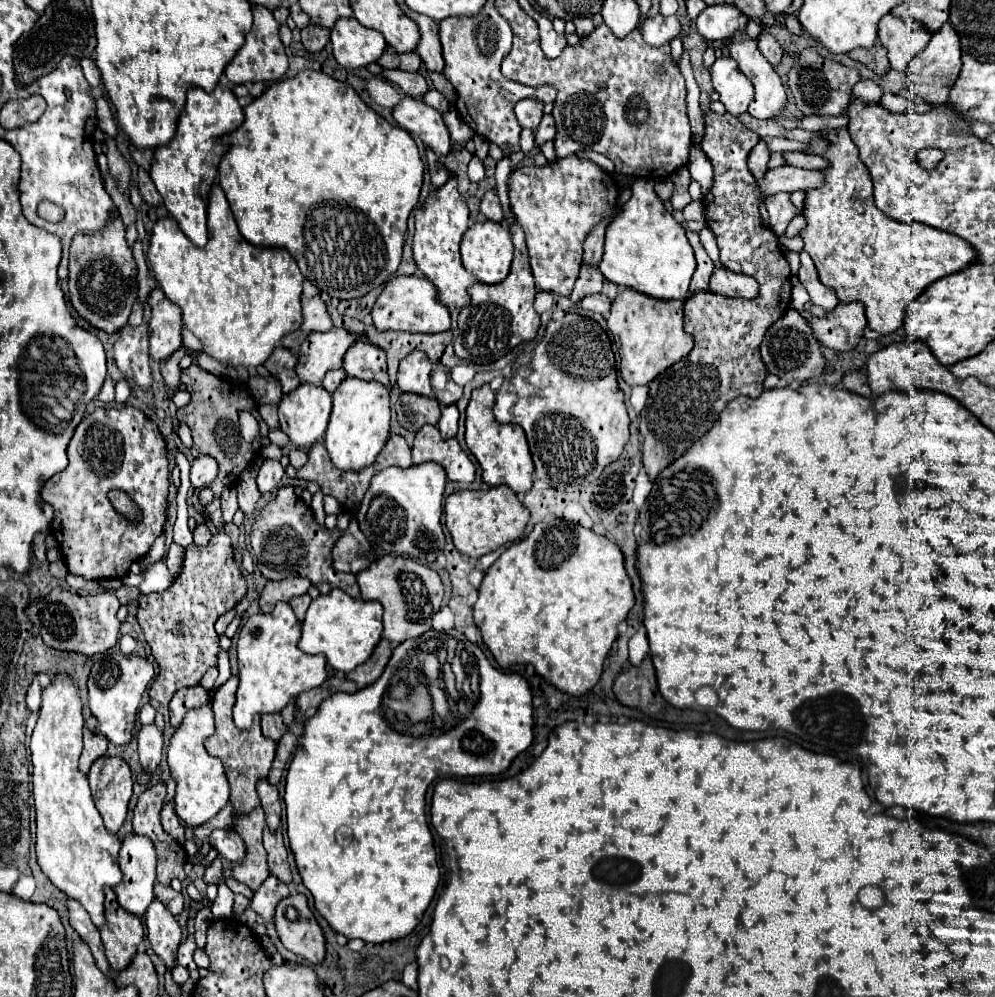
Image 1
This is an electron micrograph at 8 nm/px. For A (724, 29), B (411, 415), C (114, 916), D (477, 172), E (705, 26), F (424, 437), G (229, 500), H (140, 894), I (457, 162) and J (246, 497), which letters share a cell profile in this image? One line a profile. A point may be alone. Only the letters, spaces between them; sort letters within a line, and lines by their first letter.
A E
B
C
D
F
G
H
I
J

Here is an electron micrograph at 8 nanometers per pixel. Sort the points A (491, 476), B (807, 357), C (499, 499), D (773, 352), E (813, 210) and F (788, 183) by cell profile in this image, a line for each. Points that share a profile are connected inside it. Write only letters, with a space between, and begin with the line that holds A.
A
B D
C
E
F

